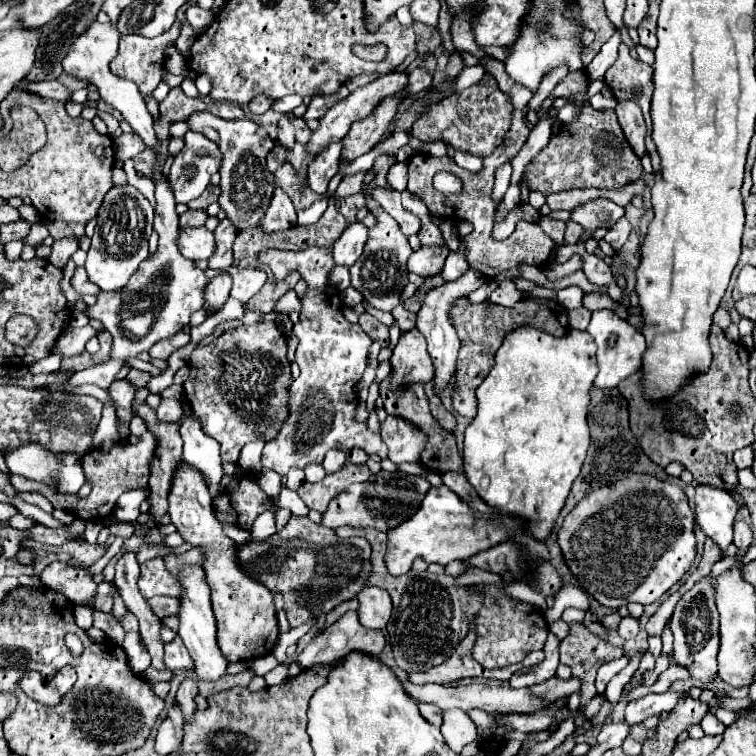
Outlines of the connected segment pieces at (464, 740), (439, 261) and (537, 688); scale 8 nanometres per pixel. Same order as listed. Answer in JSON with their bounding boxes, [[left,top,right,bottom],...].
[[441,710,475,754],[409,246,447,278],[529,678,579,700]]

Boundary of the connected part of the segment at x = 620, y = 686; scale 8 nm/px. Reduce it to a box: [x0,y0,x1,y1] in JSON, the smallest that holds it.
[604,652,645,707]

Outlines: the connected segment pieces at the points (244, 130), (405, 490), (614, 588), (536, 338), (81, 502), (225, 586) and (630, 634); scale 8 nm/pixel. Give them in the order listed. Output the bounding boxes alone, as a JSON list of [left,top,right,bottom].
[[187,112,273,230],[321,472,431,530],[557,474,695,610],[465,326,597,540],[11,432,157,520],[169,462,279,662],[617,616,639,640]]

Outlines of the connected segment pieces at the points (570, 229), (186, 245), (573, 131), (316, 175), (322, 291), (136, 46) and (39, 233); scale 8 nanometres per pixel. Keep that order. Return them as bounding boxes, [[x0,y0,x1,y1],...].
[[565,220,585,244],[177,226,215,262],[525,70,643,196],[307,144,341,196],[259,248,387,476],[111,20,179,96],[23,224,49,246]]

